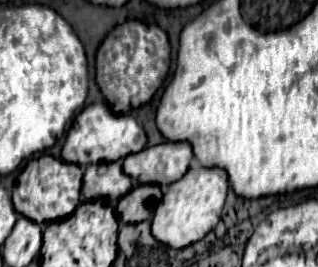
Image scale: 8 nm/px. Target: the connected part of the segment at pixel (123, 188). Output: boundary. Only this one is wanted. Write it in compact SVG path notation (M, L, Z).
M96 163L86 169L82 195L86 201L90 199L120 199L132 189L132 179L124 175L122 163Z

